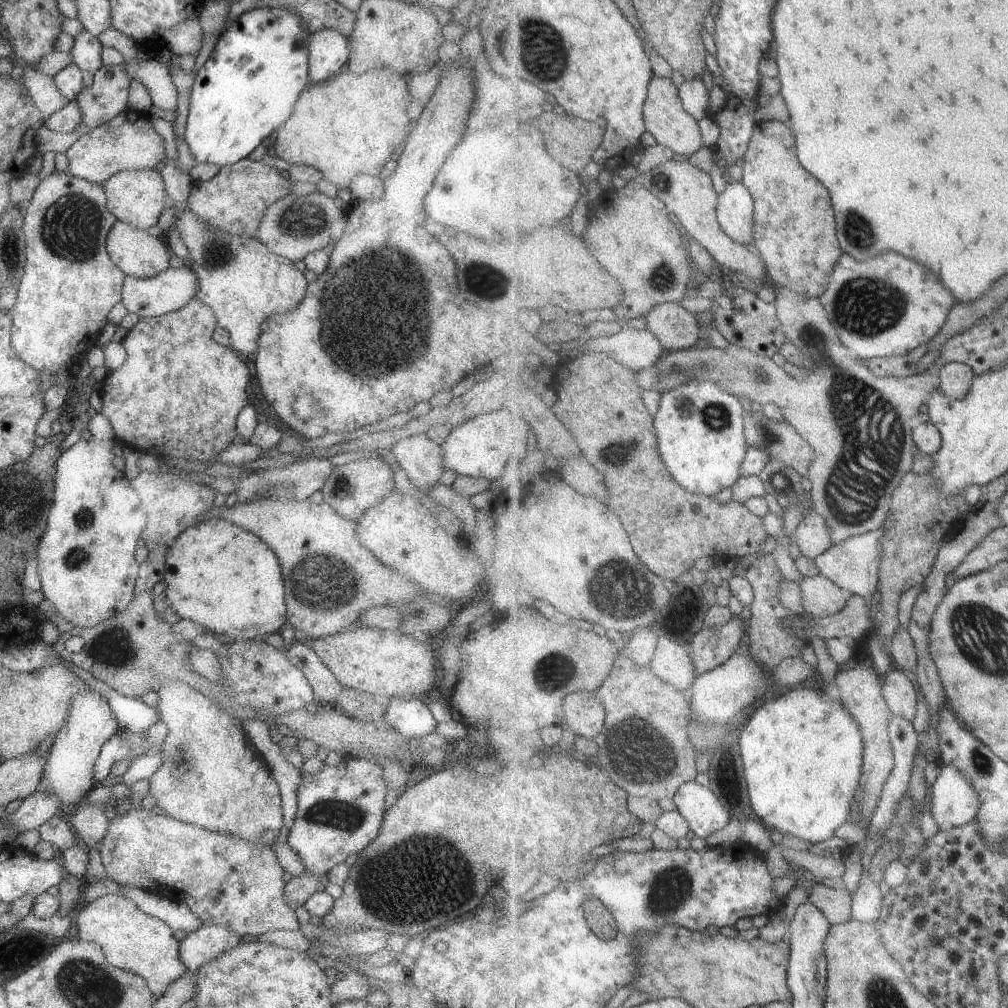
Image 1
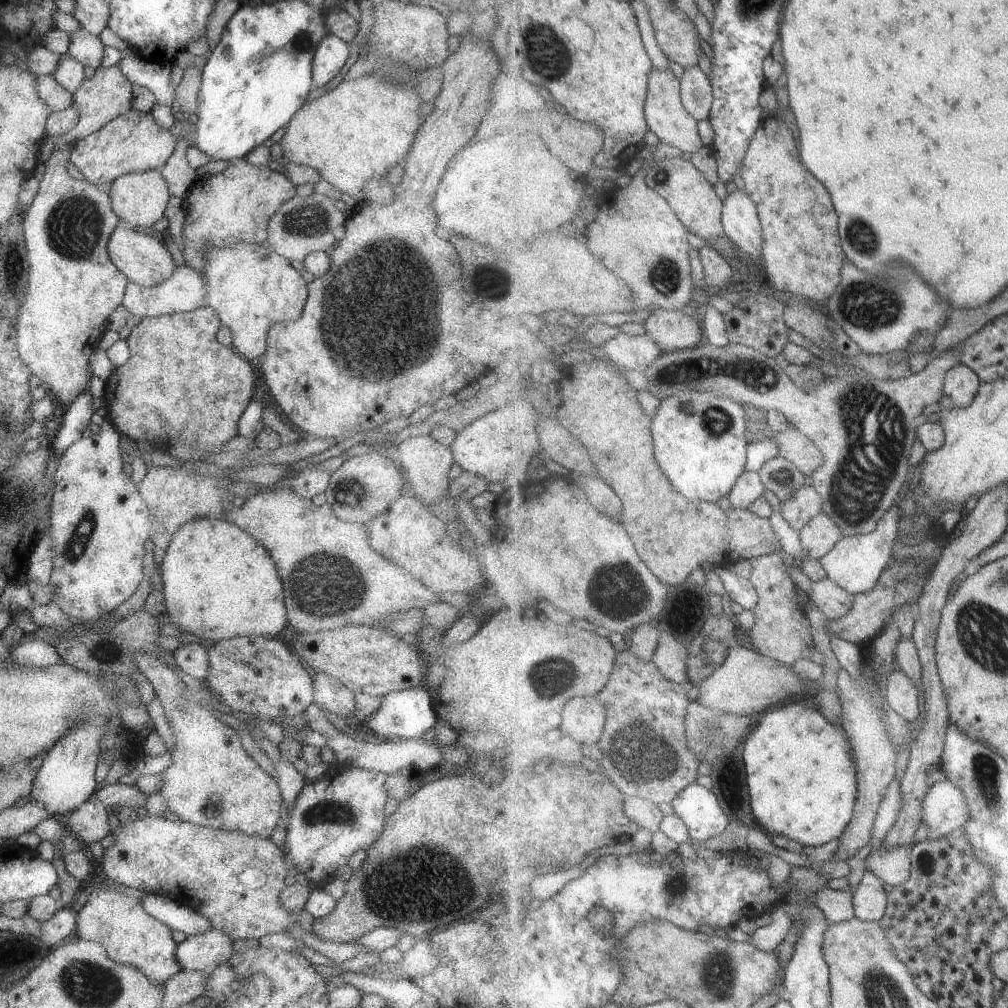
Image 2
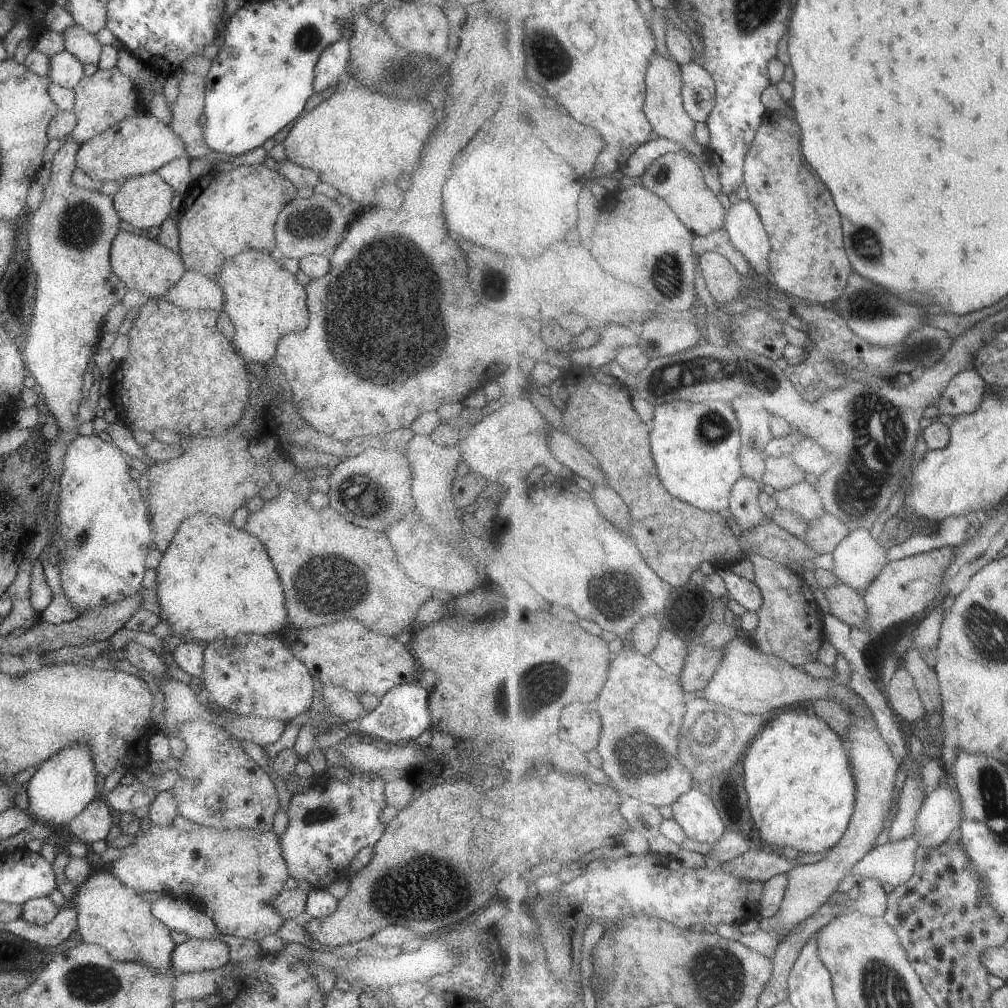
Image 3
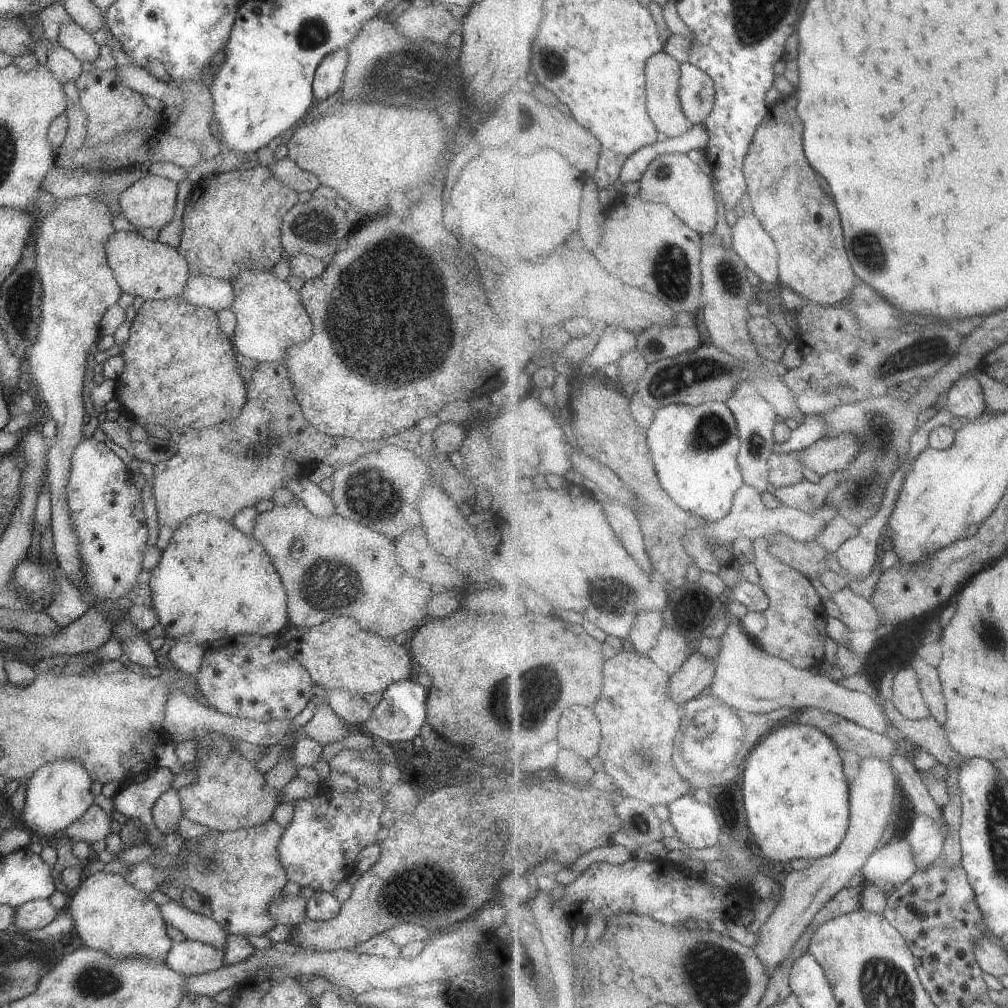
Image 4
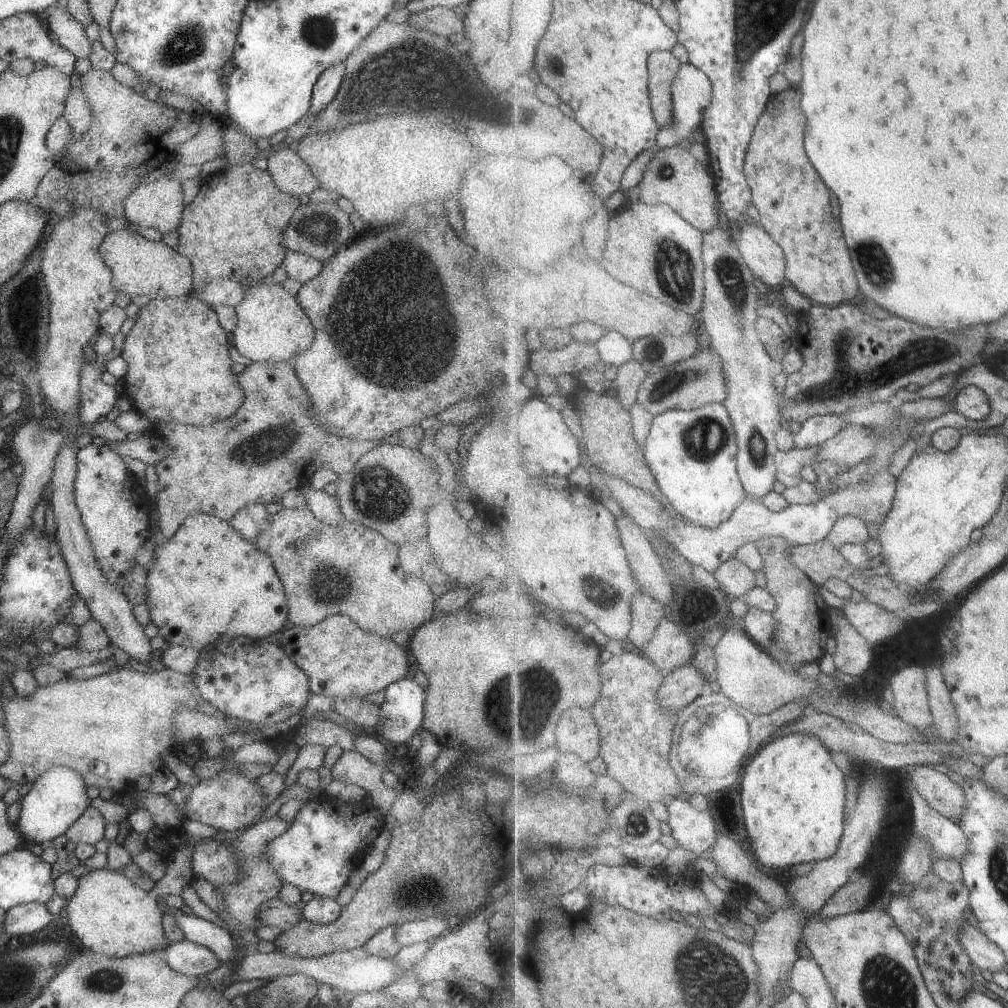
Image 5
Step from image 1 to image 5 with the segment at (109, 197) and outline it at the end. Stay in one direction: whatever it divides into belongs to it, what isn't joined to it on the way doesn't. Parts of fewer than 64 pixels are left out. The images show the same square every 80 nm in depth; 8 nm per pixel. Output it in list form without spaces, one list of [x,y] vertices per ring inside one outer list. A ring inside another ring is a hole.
[[[161,176],[153,182],[139,184],[130,194],[123,198],[123,217],[129,222],[131,229],[137,227],[153,228],[160,235],[179,227],[183,211],[183,194],[179,180],[174,177]]]

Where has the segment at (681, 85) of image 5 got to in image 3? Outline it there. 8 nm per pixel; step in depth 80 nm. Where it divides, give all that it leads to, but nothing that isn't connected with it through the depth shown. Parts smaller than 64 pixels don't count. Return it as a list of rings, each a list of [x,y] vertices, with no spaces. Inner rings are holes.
[[[697,62],[682,66],[684,107],[695,122],[707,122],[716,105],[713,77]]]

